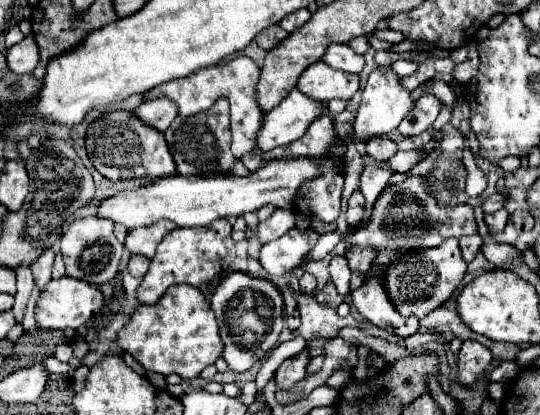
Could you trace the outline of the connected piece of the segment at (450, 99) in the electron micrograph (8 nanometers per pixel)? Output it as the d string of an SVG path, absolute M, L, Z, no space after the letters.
M430 80L430 82L422 84L422 88L424 86L428 86L428 90L426 90L428 94L438 96L446 106L452 107L457 101L456 94L452 92L452 88L446 82L442 82L442 80Z

